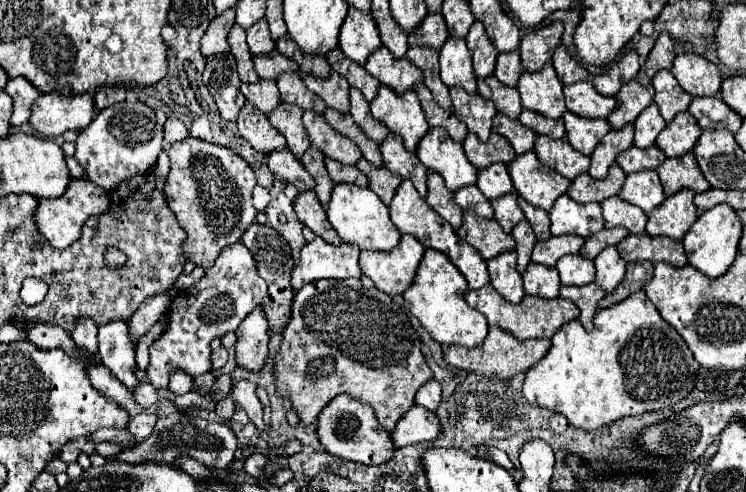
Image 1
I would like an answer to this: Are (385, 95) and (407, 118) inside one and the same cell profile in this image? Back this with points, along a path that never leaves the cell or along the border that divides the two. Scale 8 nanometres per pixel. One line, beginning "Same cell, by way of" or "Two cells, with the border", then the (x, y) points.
Same cell, by way of (396, 106)

